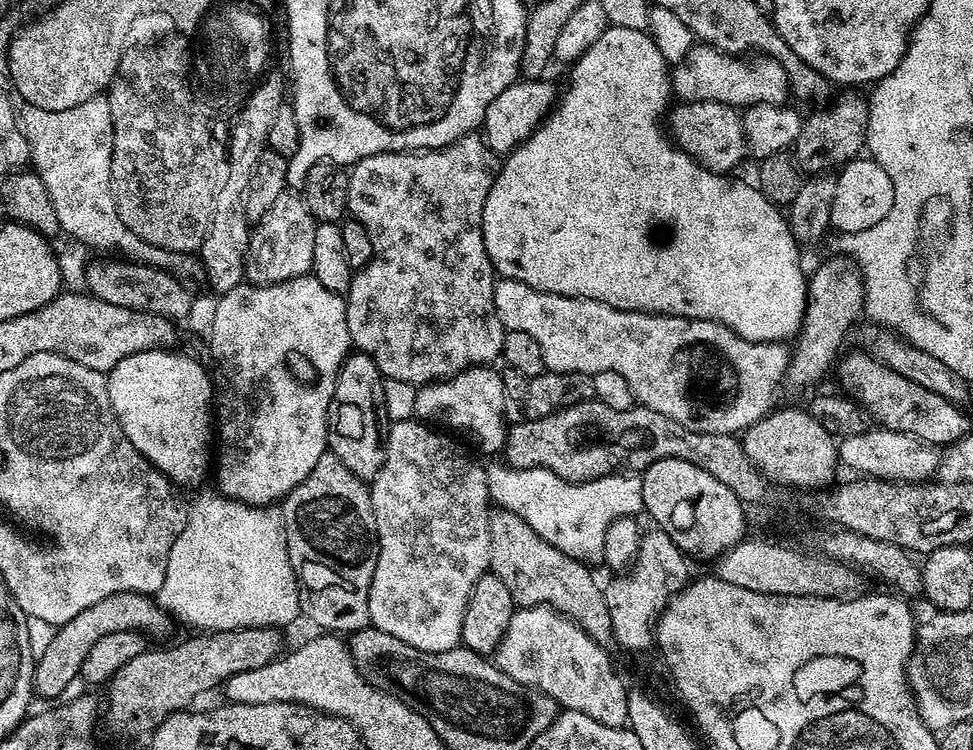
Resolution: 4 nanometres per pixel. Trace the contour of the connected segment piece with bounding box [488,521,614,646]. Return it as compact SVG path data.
M520 524L520 540L496 540L490 534L489 569L510 590L516 608L552 608L574 621L594 642L613 643L610 610L604 601L604 589L591 576L589 565L568 557L550 542L544 541L530 525Z

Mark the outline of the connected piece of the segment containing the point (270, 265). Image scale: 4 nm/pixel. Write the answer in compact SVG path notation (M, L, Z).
M286 190L278 194L274 206L266 210L248 237L250 267L246 272L247 279L257 284L277 284L290 278L309 275L312 271L316 225L317 221L313 220L303 199L295 191Z

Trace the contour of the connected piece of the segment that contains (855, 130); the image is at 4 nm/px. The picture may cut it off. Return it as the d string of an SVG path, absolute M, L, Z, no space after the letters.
M855 91L845 92L848 92L845 96L838 97L836 101L833 99L817 107L820 108L817 112L803 117L800 133L794 145L794 159L805 173L839 169L849 160L857 159L865 151L868 138L868 101L863 95L855 96L852 93Z

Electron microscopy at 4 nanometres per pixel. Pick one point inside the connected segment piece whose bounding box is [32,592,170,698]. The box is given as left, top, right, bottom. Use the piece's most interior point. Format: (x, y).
(54, 667)

